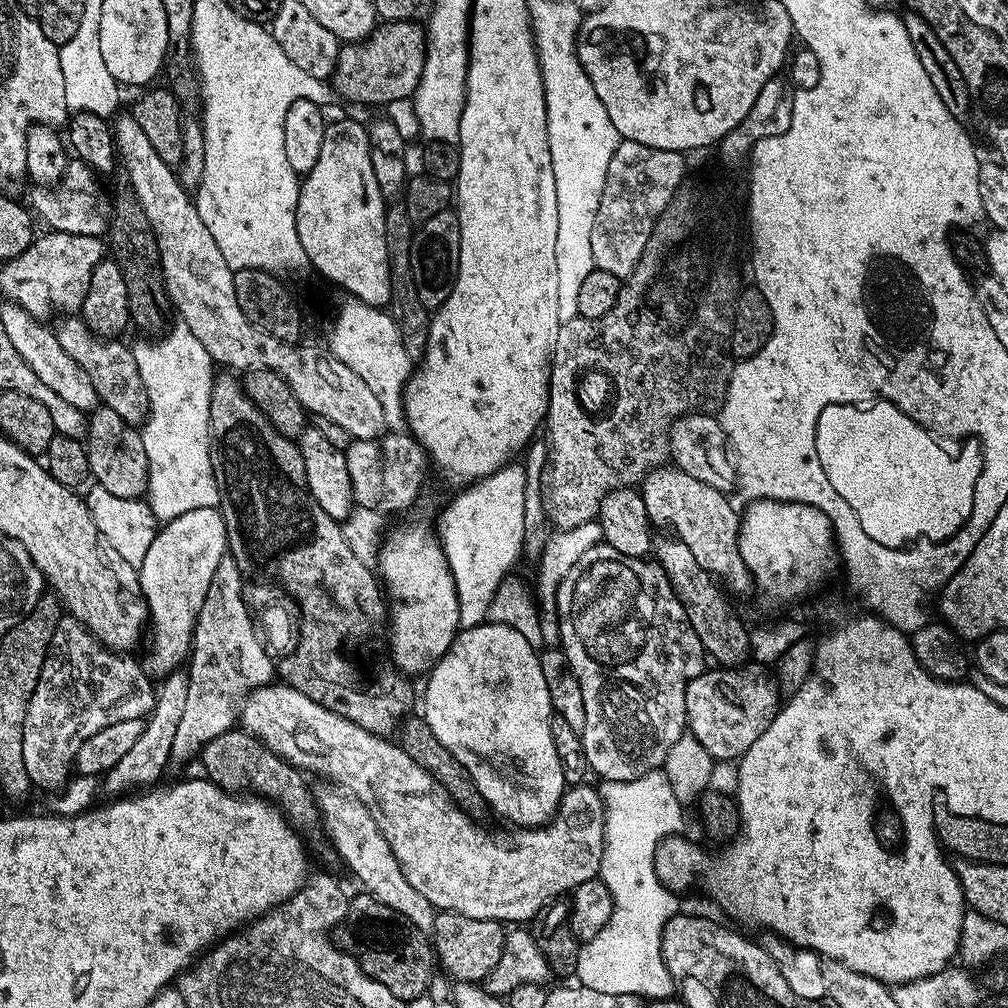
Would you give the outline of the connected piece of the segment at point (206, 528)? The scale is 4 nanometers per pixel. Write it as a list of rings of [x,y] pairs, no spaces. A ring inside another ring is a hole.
[[[214,507],[186,510],[186,514],[178,514],[178,518],[167,521],[157,531],[154,542],[150,542],[150,550],[146,550],[146,558],[142,558],[138,569],[140,593],[144,596],[144,603],[148,605],[150,636],[152,632],[148,653],[142,659],[144,672],[150,678],[169,676],[189,659],[196,619],[202,610],[202,602],[206,602],[206,594],[210,590],[214,570],[218,570],[218,562],[222,562],[222,558],[229,555],[228,540],[230,533],[226,530],[224,516],[219,507]]]

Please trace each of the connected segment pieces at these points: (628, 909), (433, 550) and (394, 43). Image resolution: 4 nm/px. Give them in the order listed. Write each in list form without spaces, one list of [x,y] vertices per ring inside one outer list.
[[[662,770],[642,774],[642,778],[634,778],[630,782],[605,780],[598,791],[604,803],[604,849],[598,878],[610,890],[612,913],[610,922],[606,922],[594,938],[581,943],[575,979],[579,987],[598,990],[598,994],[634,994],[648,1002],[666,1000],[673,995],[674,985],[662,958],[662,934],[666,922],[677,915],[678,908],[677,897],[656,876],[654,858],[656,845],[667,836],[675,836],[681,831],[685,809],[678,802],[668,776]]]
[[[404,524],[397,532],[388,532],[380,546],[378,576],[390,601],[390,616],[392,612],[392,625],[388,628],[388,644],[392,647],[391,663],[404,674],[427,673],[432,665],[444,657],[456,633],[461,631],[458,594],[437,533],[433,529],[431,532],[424,524]]]
[[[390,20],[372,29],[365,40],[341,47],[330,77],[333,93],[352,104],[407,101],[422,76],[426,32],[415,20]]]

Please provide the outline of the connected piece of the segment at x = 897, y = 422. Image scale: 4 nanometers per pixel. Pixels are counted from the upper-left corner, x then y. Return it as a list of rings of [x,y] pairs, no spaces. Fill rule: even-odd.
[[[882,399],[867,406],[830,404],[818,414],[818,423],[821,424],[819,440],[821,459],[826,460],[824,467],[829,468],[829,475],[833,480],[844,486],[844,504],[848,505],[852,516],[856,516],[856,528],[860,528],[860,532],[864,532],[864,536],[868,536],[872,544],[880,544],[884,552],[904,552],[904,556],[928,556],[932,548],[944,548],[944,544],[950,544],[971,523],[972,516],[975,515],[975,491],[980,477],[984,475],[984,449],[980,444],[968,444],[968,448],[964,448],[964,452],[960,452],[956,460],[948,460],[948,456],[944,456],[944,452],[940,452],[940,448],[936,448],[936,444],[932,444],[932,440],[924,436],[924,432],[916,432],[916,428],[912,428],[912,420],[909,416],[902,410],[898,410],[898,406]]]

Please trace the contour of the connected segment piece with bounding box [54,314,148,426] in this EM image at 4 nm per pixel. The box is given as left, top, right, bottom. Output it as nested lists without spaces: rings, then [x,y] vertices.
[[[72,314],[61,320],[64,321],[54,328],[58,346],[62,346],[62,350],[66,350],[66,354],[70,354],[82,370],[86,370],[90,382],[94,382],[97,401],[103,407],[114,410],[114,414],[121,416],[126,423],[143,425],[148,414],[148,396],[140,382],[131,347],[127,343],[119,344],[119,339],[99,336],[79,315]]]

